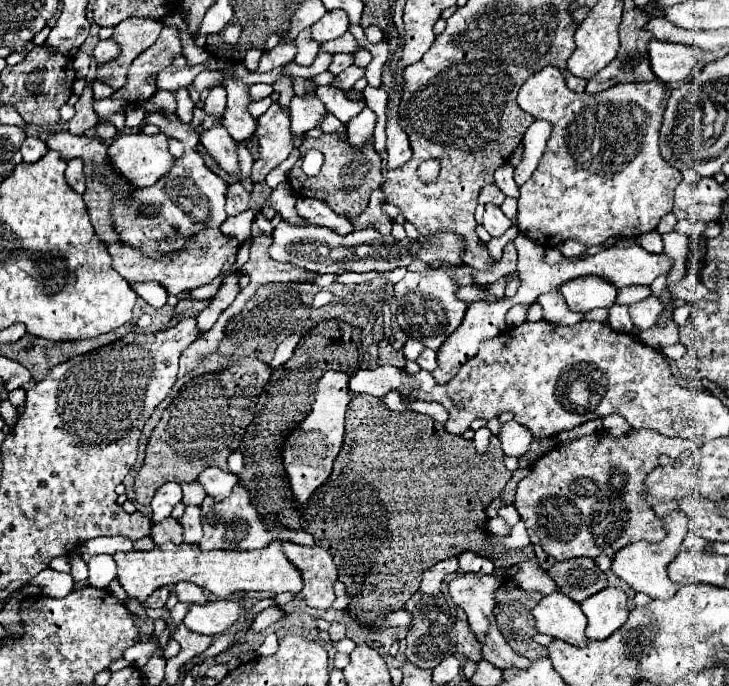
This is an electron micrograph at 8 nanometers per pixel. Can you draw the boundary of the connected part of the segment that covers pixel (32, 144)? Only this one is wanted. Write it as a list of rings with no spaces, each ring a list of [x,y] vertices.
[[[26,138],[20,152],[24,156],[24,162],[36,162],[44,154],[48,154],[48,146],[40,138]]]

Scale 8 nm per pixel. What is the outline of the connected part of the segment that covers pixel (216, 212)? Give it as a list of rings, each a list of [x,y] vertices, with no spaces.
[[[160,113],[146,115],[146,124],[154,124],[168,137],[181,140],[184,144],[184,154],[176,158],[176,164],[172,164],[168,176],[160,178],[150,188],[138,188],[132,192],[132,196],[116,198],[112,204],[112,224],[118,234],[118,240],[142,250],[148,258],[162,258],[172,252],[180,252],[184,248],[184,242],[190,236],[196,236],[204,232],[206,228],[220,228],[222,222],[228,218],[224,204],[224,192],[228,188],[228,182],[216,176],[204,160],[194,152],[194,146],[199,143],[199,134],[190,124],[179,119],[166,118]]]

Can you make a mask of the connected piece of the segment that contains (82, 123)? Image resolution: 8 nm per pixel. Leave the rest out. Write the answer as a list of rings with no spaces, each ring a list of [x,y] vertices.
[[[88,74],[88,84],[84,88],[84,94],[80,96],[78,104],[74,106],[76,108],[76,114],[74,118],[68,122],[70,124],[70,132],[72,134],[84,134],[88,128],[96,126],[96,112],[92,108],[92,82],[94,82],[94,74]]]

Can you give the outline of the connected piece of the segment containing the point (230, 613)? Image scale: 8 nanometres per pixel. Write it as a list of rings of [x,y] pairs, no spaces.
[[[218,600],[208,604],[194,604],[184,618],[188,630],[198,634],[222,634],[232,624],[246,616],[246,608],[232,600]]]

